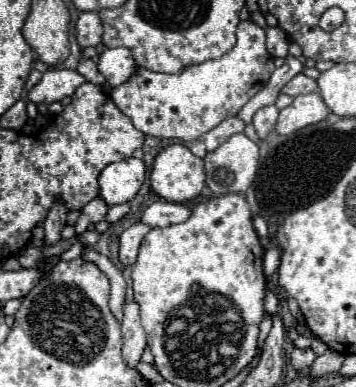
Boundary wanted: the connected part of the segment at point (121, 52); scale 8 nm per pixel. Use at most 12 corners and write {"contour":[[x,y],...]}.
{"contour":[[105,48],[97,68],[111,86],[135,72],[127,48]]}

